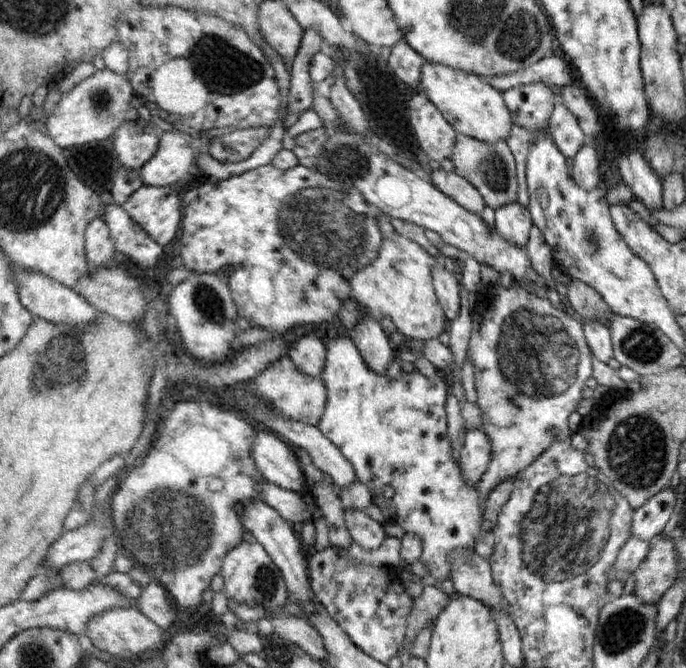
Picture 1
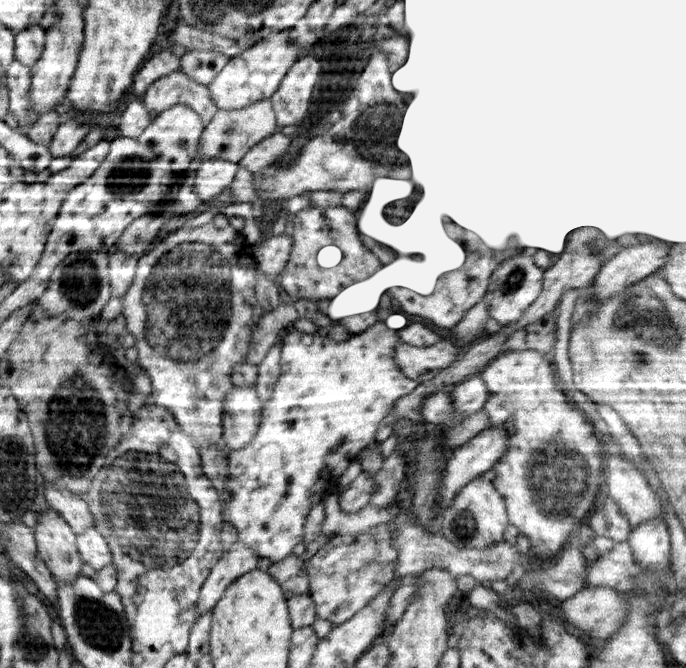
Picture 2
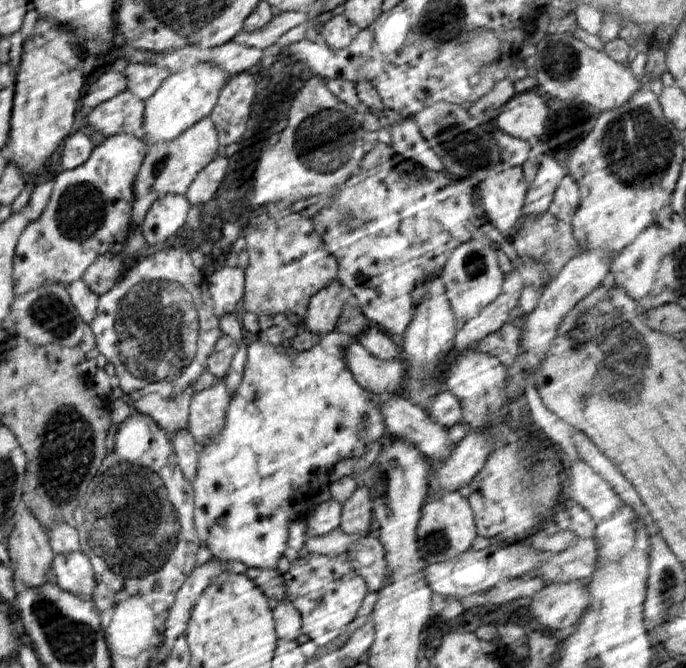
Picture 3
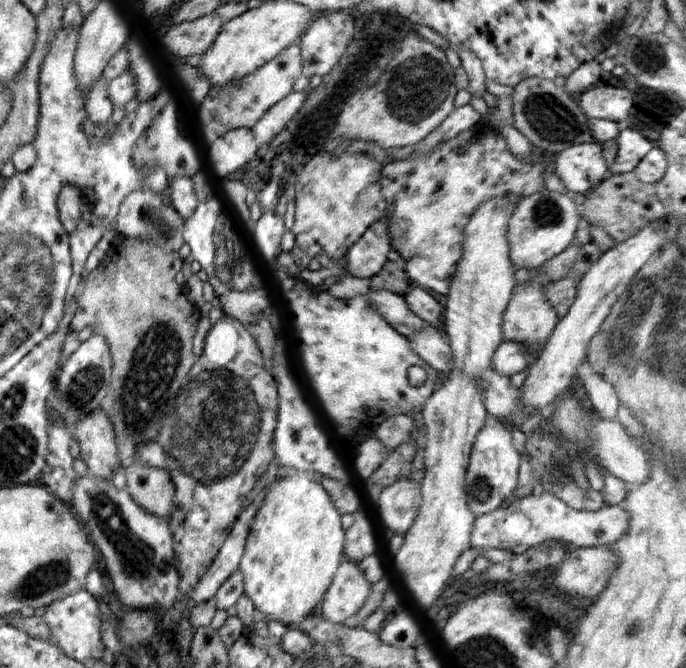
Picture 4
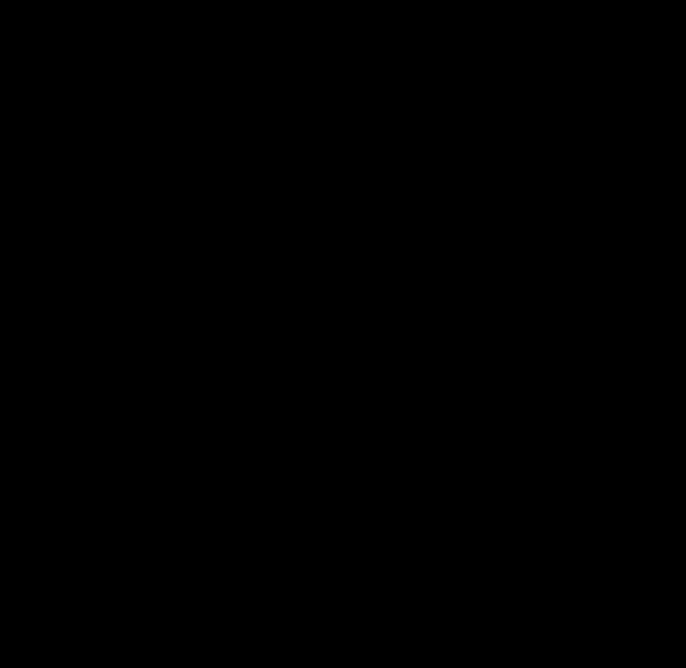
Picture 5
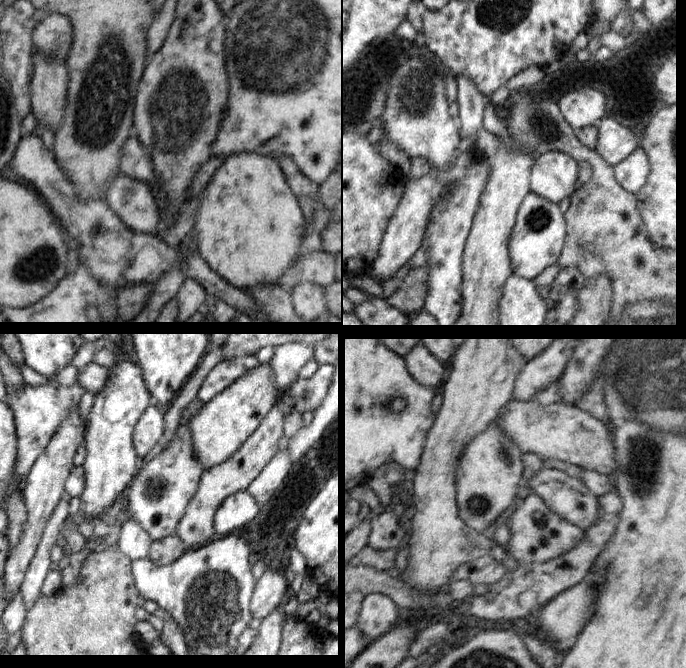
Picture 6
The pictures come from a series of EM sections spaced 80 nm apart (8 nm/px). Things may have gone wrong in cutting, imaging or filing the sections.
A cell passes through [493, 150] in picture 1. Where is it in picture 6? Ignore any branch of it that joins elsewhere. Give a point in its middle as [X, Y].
[236, 475]

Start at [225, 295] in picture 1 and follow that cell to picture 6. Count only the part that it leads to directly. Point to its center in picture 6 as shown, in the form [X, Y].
[538, 236]

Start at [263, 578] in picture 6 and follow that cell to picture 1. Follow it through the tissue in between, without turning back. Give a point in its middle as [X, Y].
[447, 291]

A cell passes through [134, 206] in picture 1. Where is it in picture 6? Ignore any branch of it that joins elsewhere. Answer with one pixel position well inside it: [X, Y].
[555, 175]

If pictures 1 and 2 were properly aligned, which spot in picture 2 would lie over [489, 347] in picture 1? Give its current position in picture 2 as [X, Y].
[233, 297]

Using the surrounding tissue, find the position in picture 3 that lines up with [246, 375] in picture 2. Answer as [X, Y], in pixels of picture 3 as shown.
[212, 388]

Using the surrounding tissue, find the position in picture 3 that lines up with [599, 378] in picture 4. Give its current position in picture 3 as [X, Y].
[555, 414]

